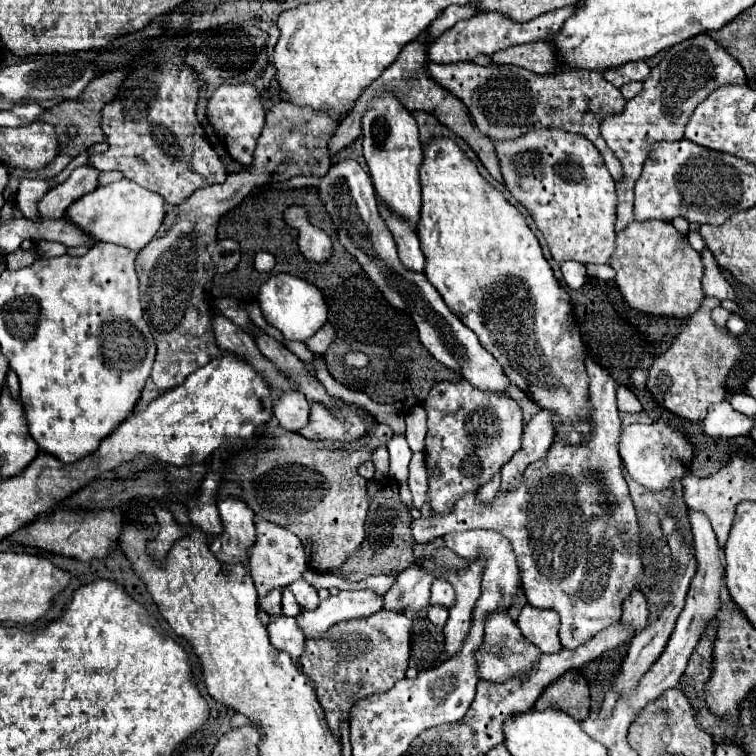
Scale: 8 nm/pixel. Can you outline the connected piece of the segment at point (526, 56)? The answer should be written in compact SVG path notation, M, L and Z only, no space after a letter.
M545 41L515 45L489 55L489 59L493 65L517 65L539 75L555 73L555 67L559 67L551 43Z

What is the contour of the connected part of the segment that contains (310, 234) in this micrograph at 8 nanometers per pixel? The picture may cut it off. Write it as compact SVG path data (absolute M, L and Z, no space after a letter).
M309 225L309 229L299 229L299 249L309 261L323 263L331 255L331 239L321 229Z

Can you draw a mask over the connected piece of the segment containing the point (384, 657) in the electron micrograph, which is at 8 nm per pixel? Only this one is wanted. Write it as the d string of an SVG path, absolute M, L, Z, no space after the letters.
M381 609L371 617L353 619L347 623L335 623L335 627L329 627L319 639L307 639L307 649L299 659L299 667L313 681L317 699L335 735L339 735L339 723L349 719L349 709L355 705L355 701L371 693L389 691L395 685L395 681L405 677L409 661L409 637L411 637L411 619L405 613Z

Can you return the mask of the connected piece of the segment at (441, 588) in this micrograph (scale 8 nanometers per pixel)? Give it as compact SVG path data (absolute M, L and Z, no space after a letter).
M435 579L431 585L431 603L451 607L453 601L455 601L455 591L451 589L451 585L443 579Z

